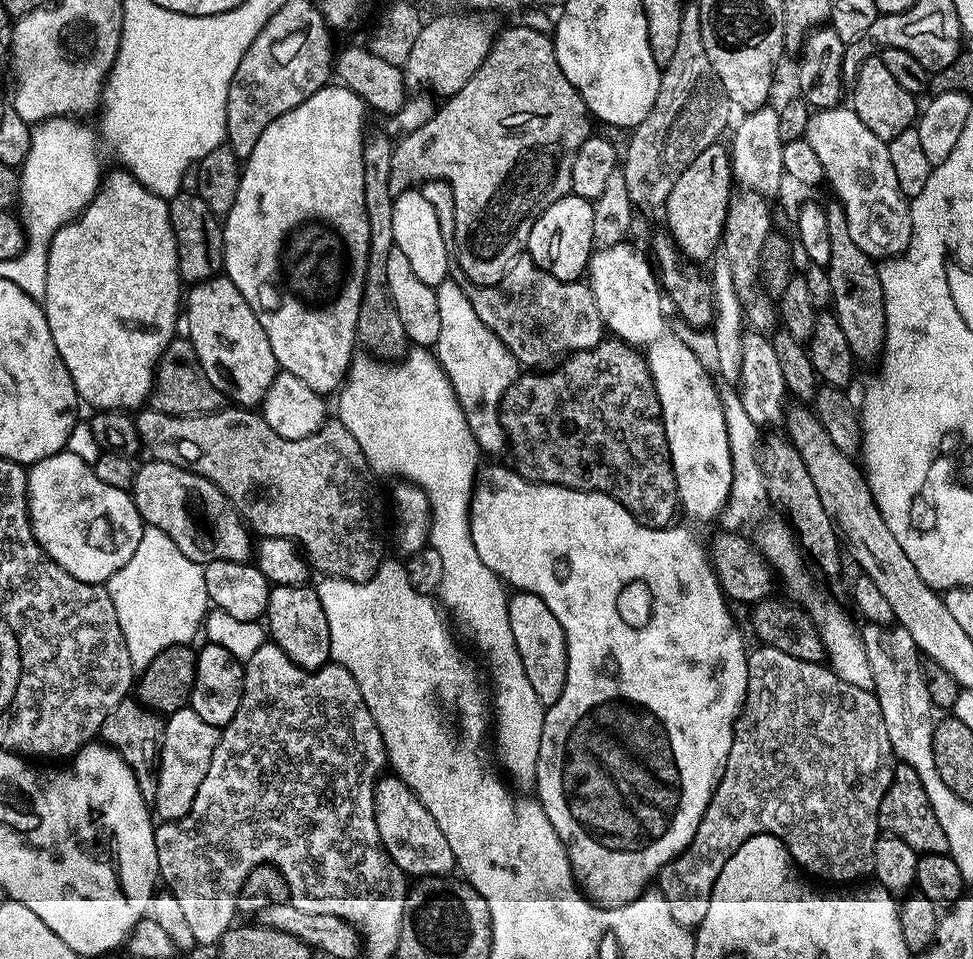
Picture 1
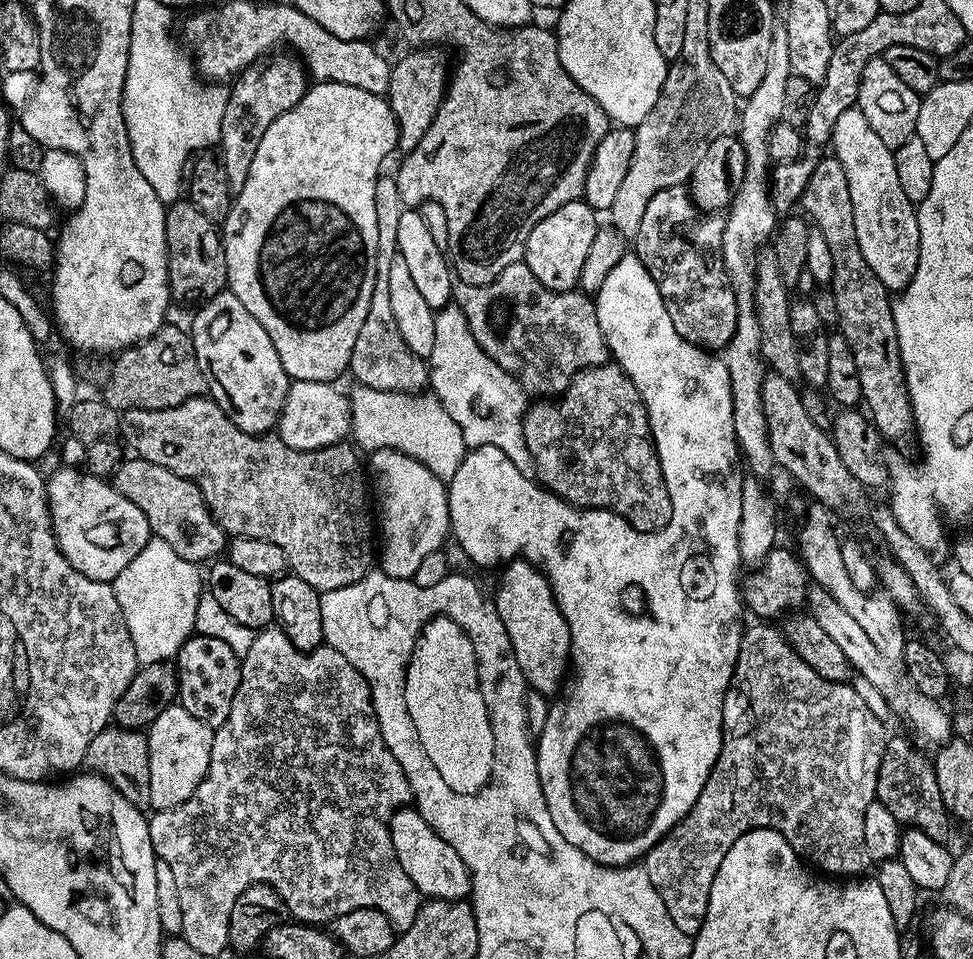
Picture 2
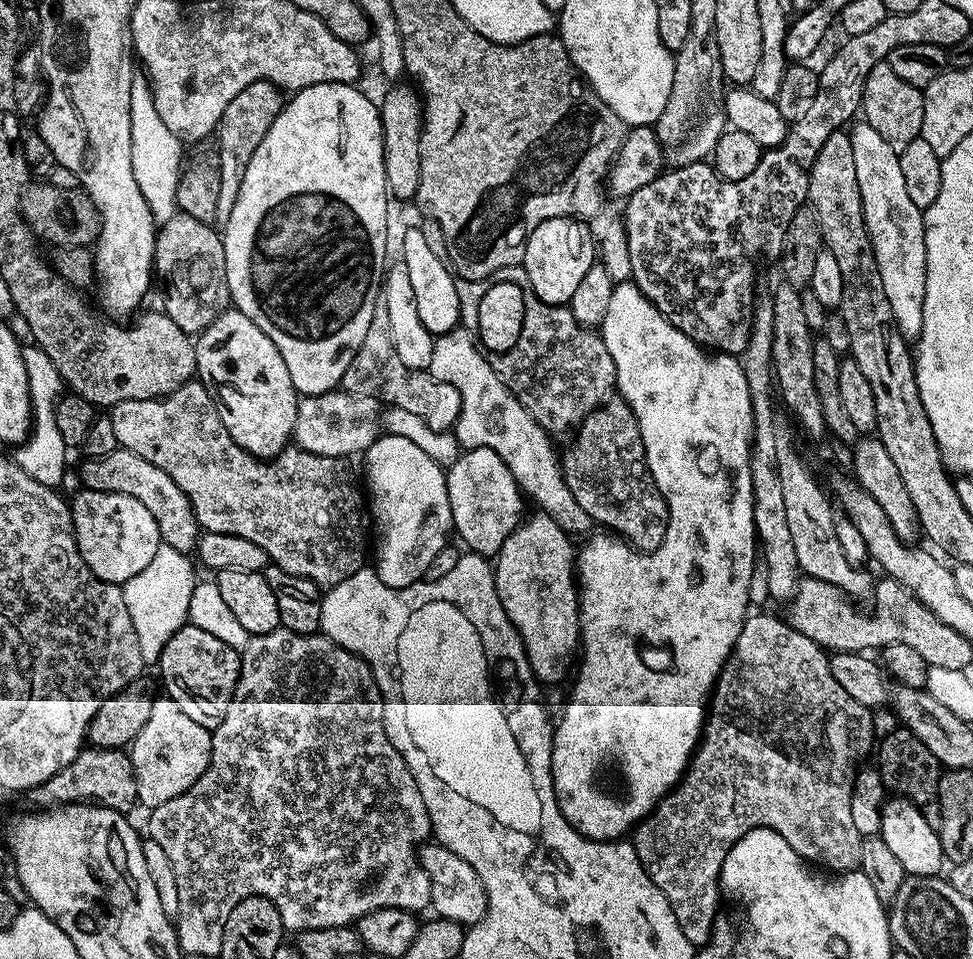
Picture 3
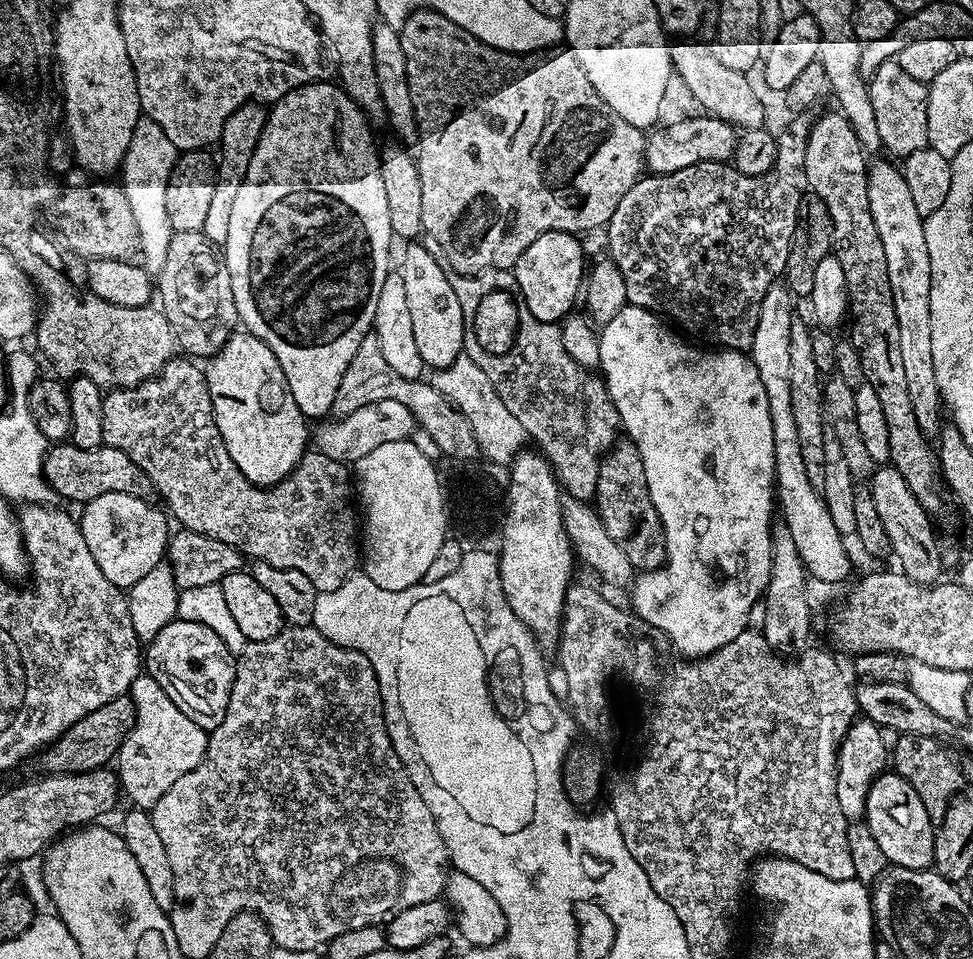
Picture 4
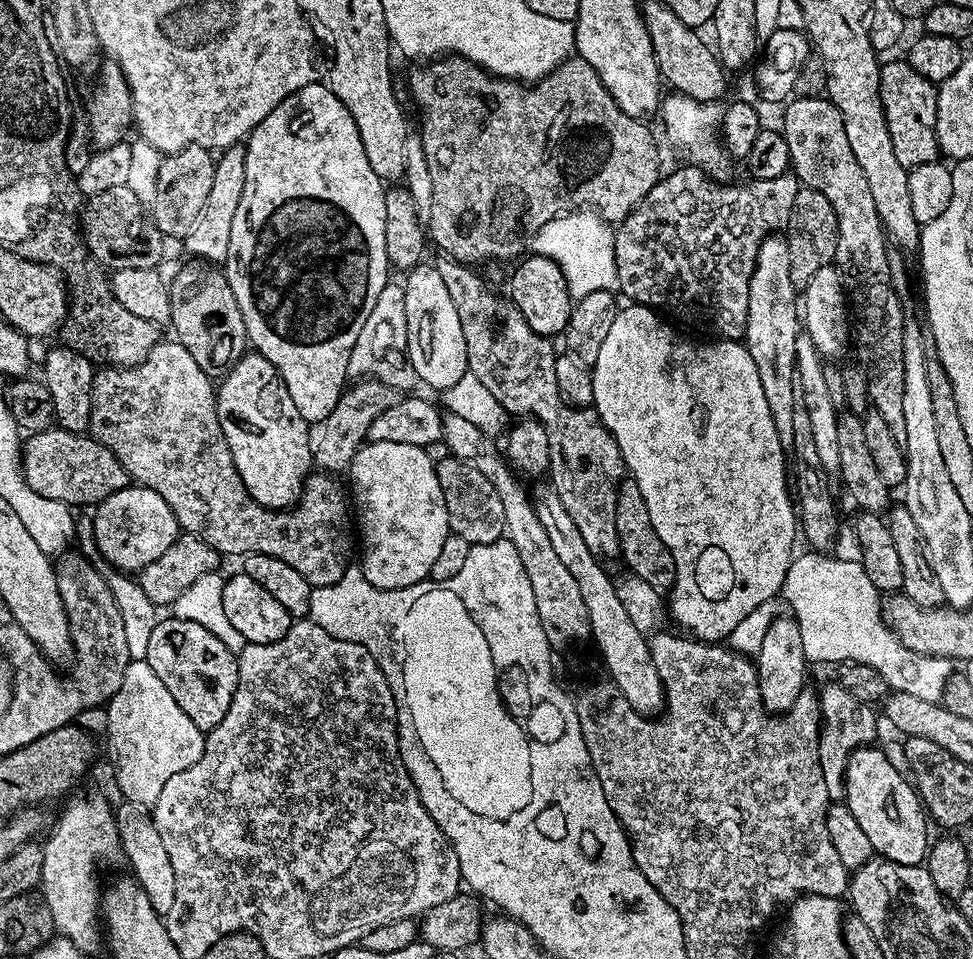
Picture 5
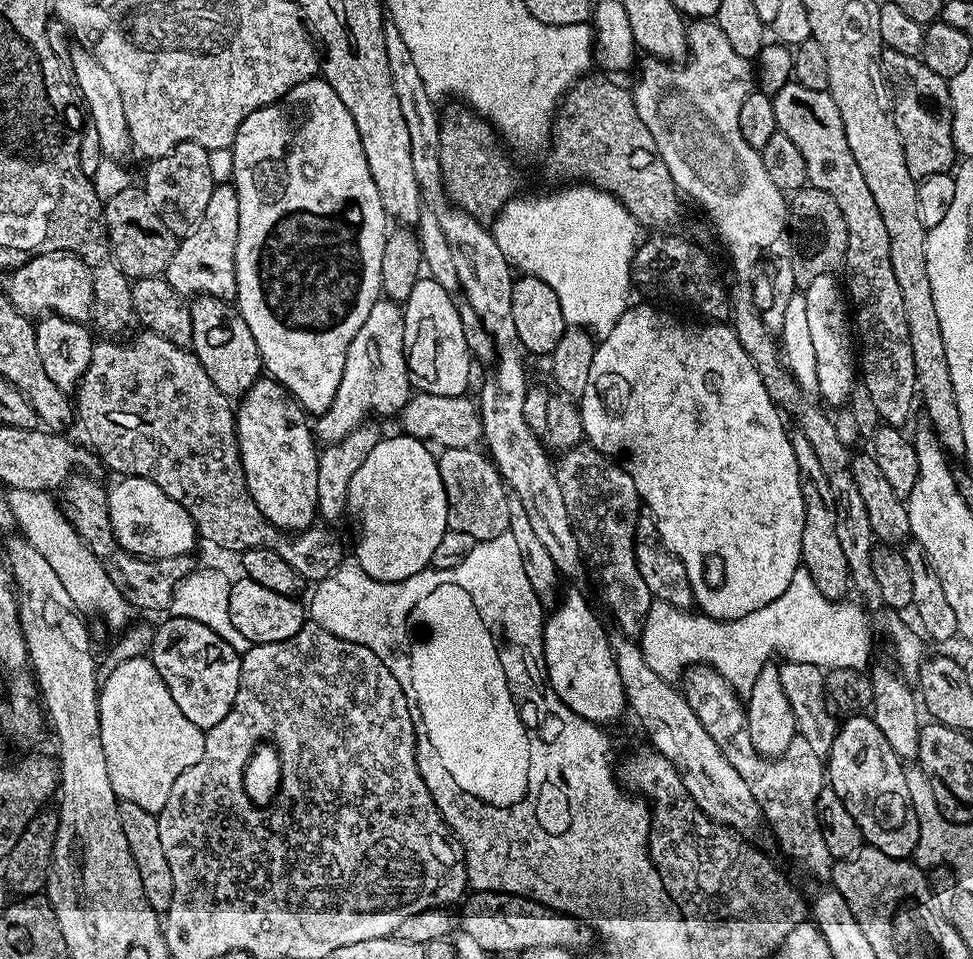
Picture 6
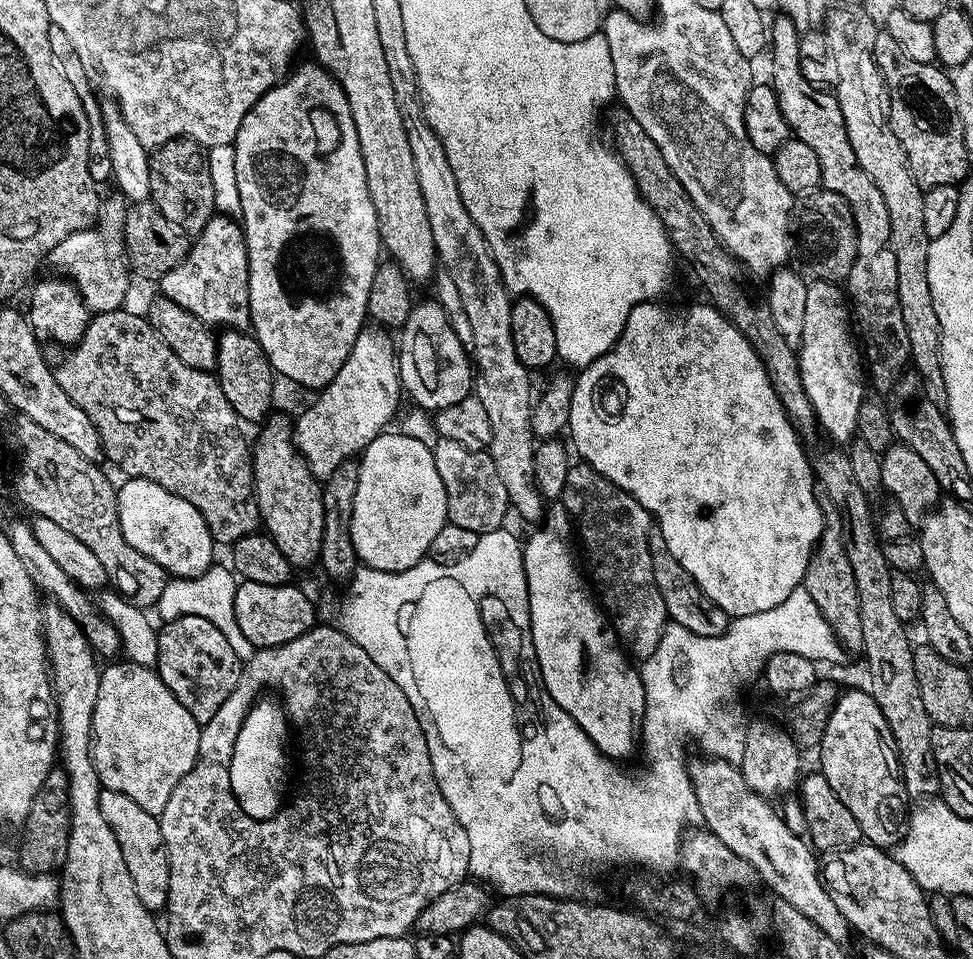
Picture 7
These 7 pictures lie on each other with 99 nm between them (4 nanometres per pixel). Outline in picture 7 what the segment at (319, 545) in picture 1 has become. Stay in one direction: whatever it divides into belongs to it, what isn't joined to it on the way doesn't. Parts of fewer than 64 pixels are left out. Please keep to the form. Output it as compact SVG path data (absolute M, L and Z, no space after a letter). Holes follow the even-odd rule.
M119 308L113 312L98 312L89 319L82 338L65 351L68 353L65 354L64 361L60 365L58 363L55 365L54 371L58 386L62 386L62 390L66 390L66 398L70 398L70 402L74 402L82 410L86 410L86 418L94 422L100 435L100 446L106 460L108 456L110 463L117 464L125 472L123 474L125 477L149 480L162 486L162 490L170 490L170 494L178 494L178 498L186 498L186 502L190 502L190 506L194 506L194 510L202 514L213 541L217 545L230 546L238 538L257 531L262 524L260 511L256 505L256 488L252 477L252 448L250 440L240 433L242 421L230 406L230 402L226 402L226 394L222 394L222 386L212 372L203 372L194 366L186 366L186 362L178 358L176 351L166 346L166 342L162 342L162 338L153 330L152 323L148 319L141 313L139 316L136 312L128 311Z

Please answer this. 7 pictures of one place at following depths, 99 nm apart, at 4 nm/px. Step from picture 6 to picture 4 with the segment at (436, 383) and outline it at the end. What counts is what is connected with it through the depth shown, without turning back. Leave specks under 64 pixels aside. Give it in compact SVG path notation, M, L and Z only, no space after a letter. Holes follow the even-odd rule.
M420 242L407 245L404 261L398 264L402 282L406 282L406 299L410 305L410 318L414 322L414 342L418 345L418 354L429 369L435 370L450 366L464 352L464 319L462 302L454 294L454 286L443 274L441 267L434 262L433 255L424 249Z

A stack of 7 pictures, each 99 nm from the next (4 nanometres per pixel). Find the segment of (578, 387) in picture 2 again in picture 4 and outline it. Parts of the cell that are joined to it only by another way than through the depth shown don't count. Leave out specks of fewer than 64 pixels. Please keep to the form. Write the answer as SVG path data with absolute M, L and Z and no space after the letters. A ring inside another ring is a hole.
M627 438L613 444L600 464L594 497L594 506L600 513L600 521L606 526L606 534L610 534L610 538L622 546L622 551L626 553L626 558L630 558L637 573L663 568L668 559L666 520L661 509L659 512L652 501L652 492L648 489L648 472L640 456L643 456L641 449Z

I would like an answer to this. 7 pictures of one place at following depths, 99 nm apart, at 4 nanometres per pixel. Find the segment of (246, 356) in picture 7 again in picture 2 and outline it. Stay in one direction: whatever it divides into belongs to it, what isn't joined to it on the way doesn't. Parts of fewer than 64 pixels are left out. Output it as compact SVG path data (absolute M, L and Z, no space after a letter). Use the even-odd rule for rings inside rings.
M181 198L167 205L166 250L168 251L168 291L171 299L180 304L199 306L225 291L228 267L221 229L217 221L206 218L192 201Z

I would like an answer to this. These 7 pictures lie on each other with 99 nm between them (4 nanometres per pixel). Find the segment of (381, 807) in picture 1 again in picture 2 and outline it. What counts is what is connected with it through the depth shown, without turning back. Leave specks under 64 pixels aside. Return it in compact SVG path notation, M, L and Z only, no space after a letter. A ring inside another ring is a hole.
M415 807L396 809L388 829L390 842L394 842L394 854L398 862L402 862L402 870L406 870L406 875L410 882L414 882L421 897L430 900L464 900L471 893L472 874L466 862L462 862L458 850L454 850L446 838L436 833L434 826L430 826L430 822L426 822L426 818L422 818Z

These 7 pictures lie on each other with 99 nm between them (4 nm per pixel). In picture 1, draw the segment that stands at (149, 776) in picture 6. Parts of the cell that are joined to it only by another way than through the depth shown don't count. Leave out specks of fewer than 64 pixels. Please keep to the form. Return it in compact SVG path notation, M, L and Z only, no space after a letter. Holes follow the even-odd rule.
M186 707L171 713L164 720L164 741L160 744L160 762L158 774L158 794L154 801L154 812L161 821L181 820L190 806L194 806L194 794L210 770L210 758L220 741L220 732L210 722L202 722L192 707Z

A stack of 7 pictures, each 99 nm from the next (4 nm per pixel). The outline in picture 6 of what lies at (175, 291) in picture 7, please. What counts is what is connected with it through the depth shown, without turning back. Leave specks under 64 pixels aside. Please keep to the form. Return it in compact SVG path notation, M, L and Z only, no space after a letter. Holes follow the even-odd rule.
M217 183L210 194L206 214L191 232L177 243L166 278L174 290L185 298L213 296L229 302L236 299L234 250L238 250L238 194L231 183Z

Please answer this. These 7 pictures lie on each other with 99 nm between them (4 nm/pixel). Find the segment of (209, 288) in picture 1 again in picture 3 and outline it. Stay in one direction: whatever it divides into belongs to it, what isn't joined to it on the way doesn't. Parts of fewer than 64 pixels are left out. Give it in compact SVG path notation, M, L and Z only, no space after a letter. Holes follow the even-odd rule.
M226 310L204 332L196 345L196 376L216 403L222 426L242 450L259 460L272 460L289 447L296 421L298 393L290 382L290 370L278 354L278 346L246 318L246 314Z

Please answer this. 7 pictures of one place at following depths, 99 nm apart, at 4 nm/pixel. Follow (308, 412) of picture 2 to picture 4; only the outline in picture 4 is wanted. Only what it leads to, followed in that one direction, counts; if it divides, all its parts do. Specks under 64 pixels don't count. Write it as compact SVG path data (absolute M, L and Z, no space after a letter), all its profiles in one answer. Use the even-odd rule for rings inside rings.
M387 400L386 402L370 402L366 406L362 406L358 410L354 410L350 414L339 418L328 418L323 422L317 423L314 428L314 444L322 454L326 454L335 460L343 460L345 462L355 462L366 458L366 454L370 454L386 442L402 442L403 440L412 440L414 434L412 431L417 431L418 425L414 414L410 410L406 410L406 406L402 406L402 402L394 402Z

